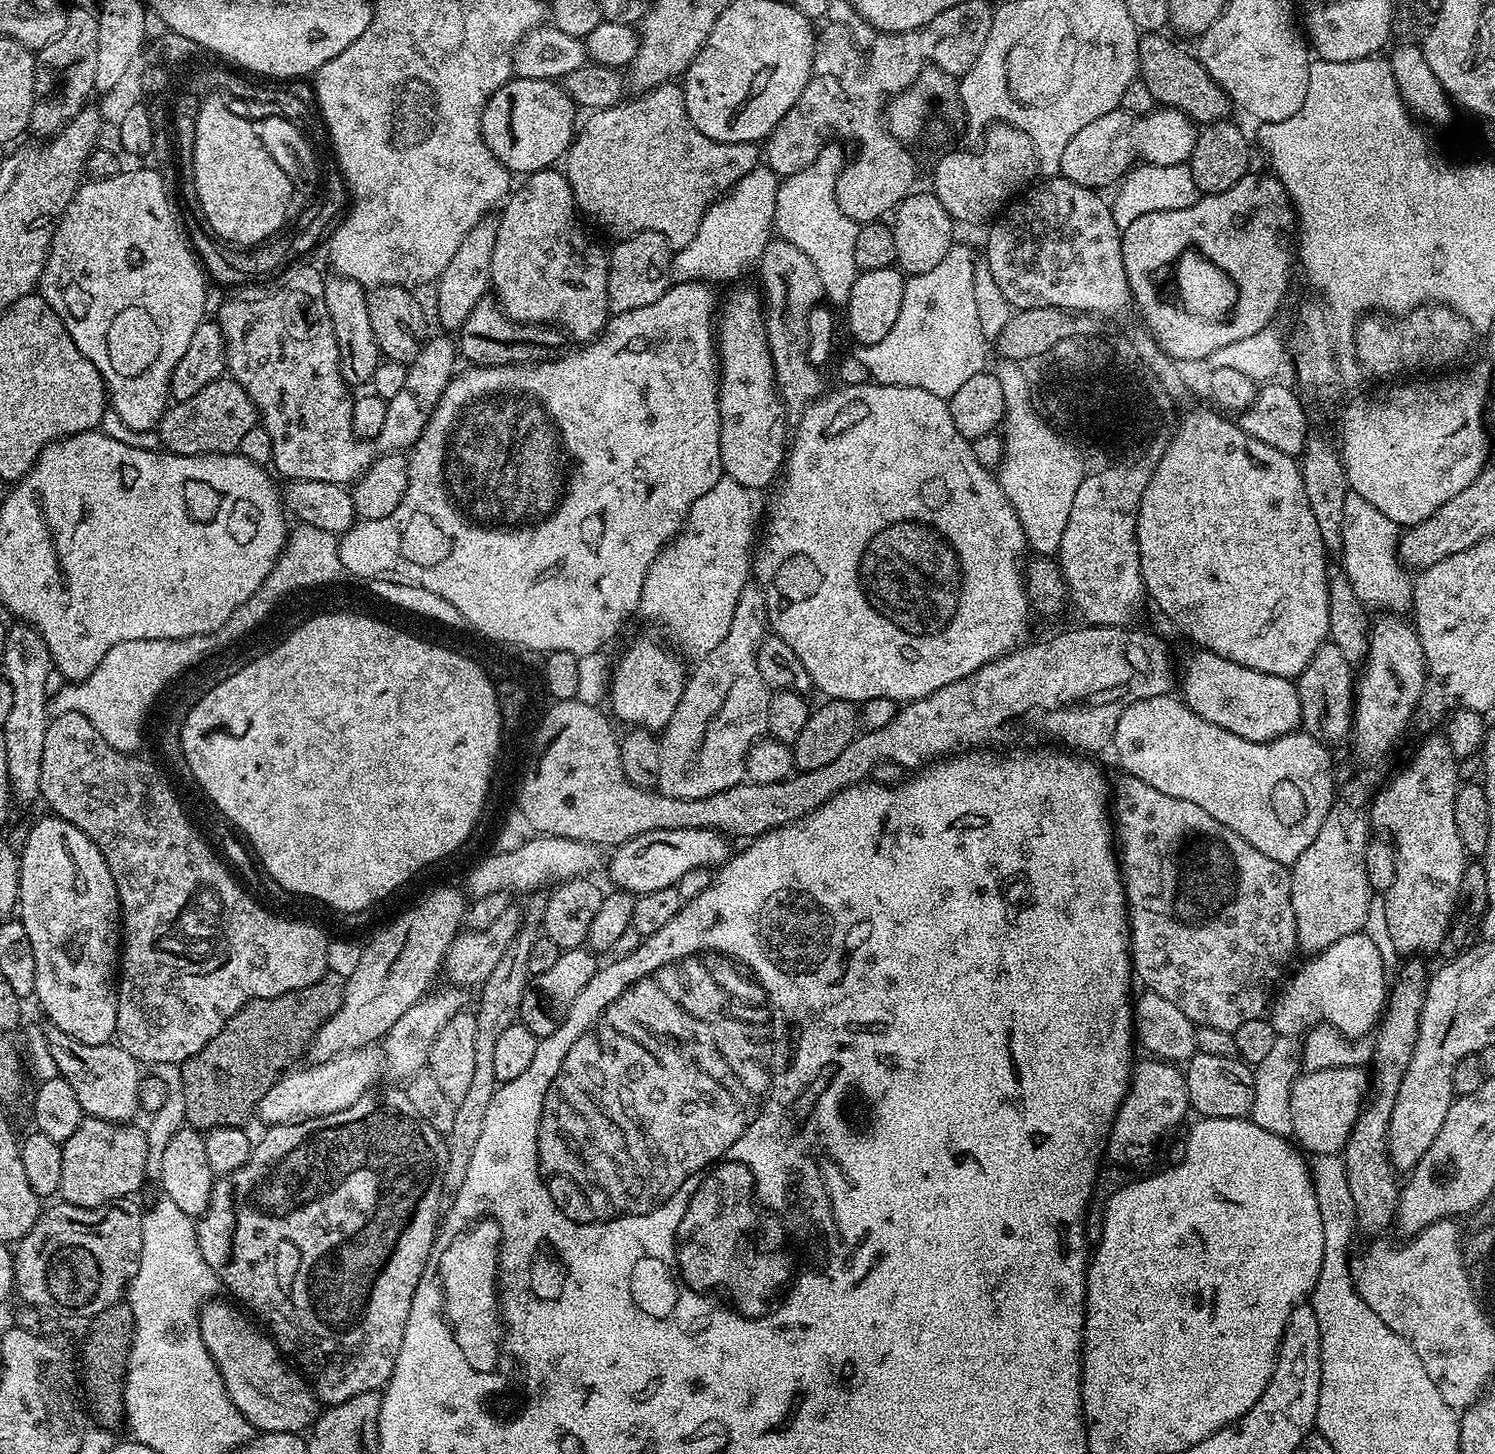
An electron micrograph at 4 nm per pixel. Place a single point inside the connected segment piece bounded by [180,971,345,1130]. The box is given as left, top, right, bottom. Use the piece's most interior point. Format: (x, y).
(223, 1084)

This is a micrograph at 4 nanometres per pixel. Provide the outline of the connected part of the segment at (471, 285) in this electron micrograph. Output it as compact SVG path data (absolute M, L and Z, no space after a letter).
M489 214L462 238L454 258L450 258L450 266L442 270L439 280L435 281L436 316L440 319L441 329L459 330L470 318L470 314L478 306L480 300L489 295L492 288L492 263L494 262L494 238L498 238L498 219Z

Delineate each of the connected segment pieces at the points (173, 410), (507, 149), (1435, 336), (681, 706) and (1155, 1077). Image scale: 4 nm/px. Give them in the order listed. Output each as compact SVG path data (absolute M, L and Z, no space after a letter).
M221 378L210 382L194 398L177 400L165 411L158 425L160 443L167 451L183 456L201 456L202 454L235 453L242 438L257 427L258 413L250 394L242 390L238 381Z
M513 78L488 99L480 119L490 152L513 174L531 174L565 159L578 131L578 109L557 81Z
M1425 304L1423 308L1416 308L1408 315L1389 315L1389 314L1368 314L1363 317L1355 325L1356 328L1356 352L1354 352L1355 363L1358 365L1361 373L1369 372L1372 376L1392 376L1395 372L1412 372L1408 374L1420 374L1423 368L1436 368L1432 370L1444 370L1447 364L1452 364L1468 347L1472 344L1472 336L1474 337L1474 329L1470 326L1470 322L1466 322L1466 318L1462 318L1462 314L1458 314L1452 308L1447 308L1445 304Z
M755 582L744 584L742 586L742 594L738 594L738 606L734 606L734 618L730 622L730 630L726 630L726 638L722 638L722 642L718 642L718 646L714 646L714 650L710 650L710 654L701 656L695 661L696 669L693 672L691 669L690 675L685 679L682 698L674 710L670 722L664 727L662 735L659 737L661 761L658 762L657 785L663 796L669 796L670 798L710 798L712 794L722 794L722 790L730 790L730 786L738 786L745 783L744 763L748 757L748 752L759 740L765 739L768 730L770 690L766 686L766 682L762 682L762 674L758 674L758 658L756 657L756 645L766 635L767 614L766 598L764 597L764 592L760 589L760 585Z
M1145 1058L1137 1063L1132 1070L1132 1081L1128 1083L1128 1093L1124 1096L1122 1106L1114 1118L1112 1128L1108 1132L1106 1156L1111 1163L1121 1165L1129 1170L1135 1170L1144 1159L1152 1152L1152 1147L1167 1134L1171 1128L1176 1128L1184 1120L1184 1115L1189 1115L1190 1105L1188 1091L1184 1081L1184 1073L1175 1063L1157 1058Z

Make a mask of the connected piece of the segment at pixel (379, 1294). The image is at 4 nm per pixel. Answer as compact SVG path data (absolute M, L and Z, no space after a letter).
M388 1088L385 1092L369 1091L367 1096L362 1097L358 1102L354 1102L354 1106L346 1106L346 1110L338 1110L338 1114L326 1114L322 1118L314 1118L313 1120L303 1120L297 1124L273 1124L267 1129L261 1140L255 1141L250 1158L238 1170L223 1173L213 1183L212 1193L210 1194L210 1202L208 1209L205 1210L203 1216L196 1220L196 1237L198 1238L198 1250L202 1250L202 1258L206 1258L206 1262L216 1271L216 1277L225 1289L229 1288L235 1299L253 1317L261 1316L264 1319L263 1327L267 1329L273 1340L276 1341L276 1347L280 1349L285 1357L293 1356L295 1367L306 1377L312 1390L316 1394L317 1401L321 1405L331 1406L346 1402L346 1398L354 1398L354 1394L366 1394L383 1389L387 1385L388 1380L392 1376L394 1370L394 1362L398 1362L398 1350L402 1350L402 1338L406 1334L406 1318L410 1318L410 1306L414 1302L414 1290L418 1290L418 1282L422 1278L422 1274L428 1265L428 1259L432 1256L432 1244L436 1240L438 1225L442 1220L440 1210L440 1199L442 1198L442 1182L444 1181L444 1171L446 1170L446 1162L448 1161L448 1142L445 1133L434 1130L434 1126L430 1126L430 1122L426 1122L418 1114L418 1110L414 1110L414 1106L410 1103L407 1091L396 1088Z

